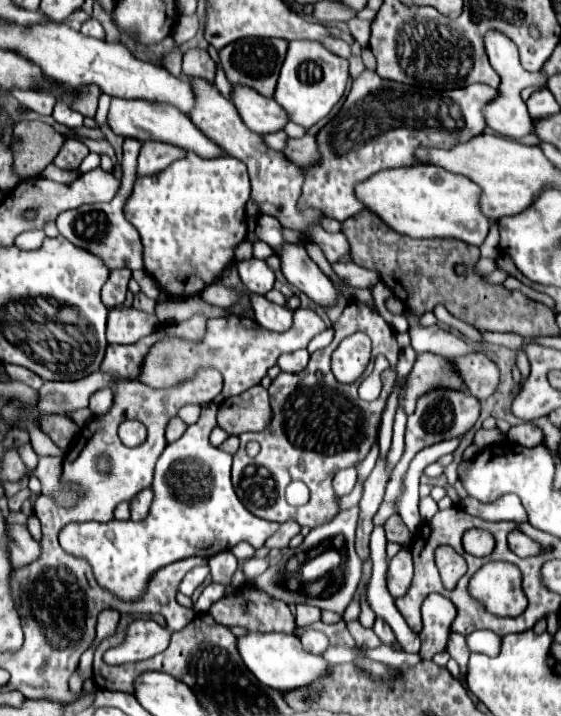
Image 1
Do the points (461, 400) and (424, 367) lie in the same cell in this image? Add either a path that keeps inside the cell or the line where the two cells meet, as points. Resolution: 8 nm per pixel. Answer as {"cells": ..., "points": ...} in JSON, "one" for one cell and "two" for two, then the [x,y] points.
{"cells":"two","points":[[408,416],[412,415],[415,412],[417,401],[423,395],[429,394],[431,391],[437,390],[438,388],[450,389],[453,391],[465,390]]}

